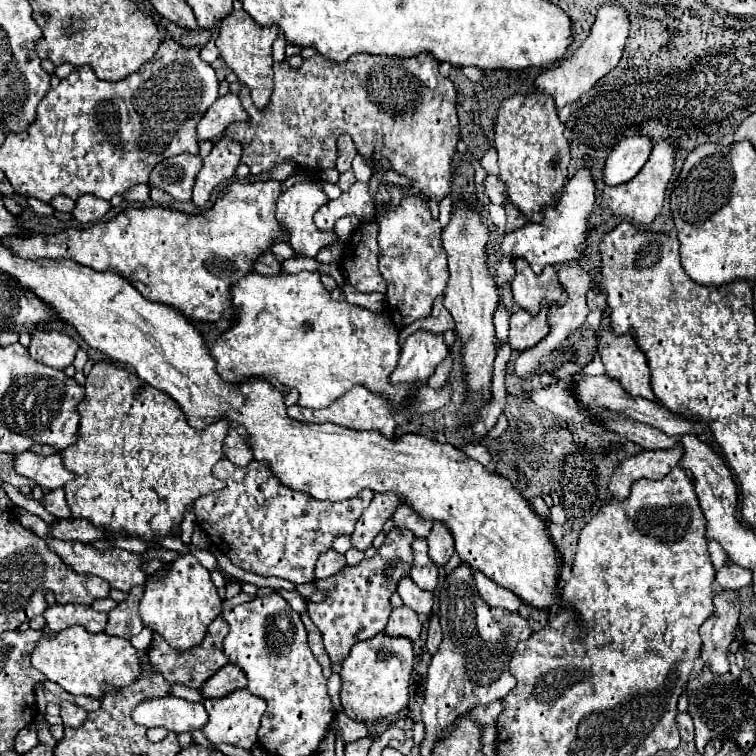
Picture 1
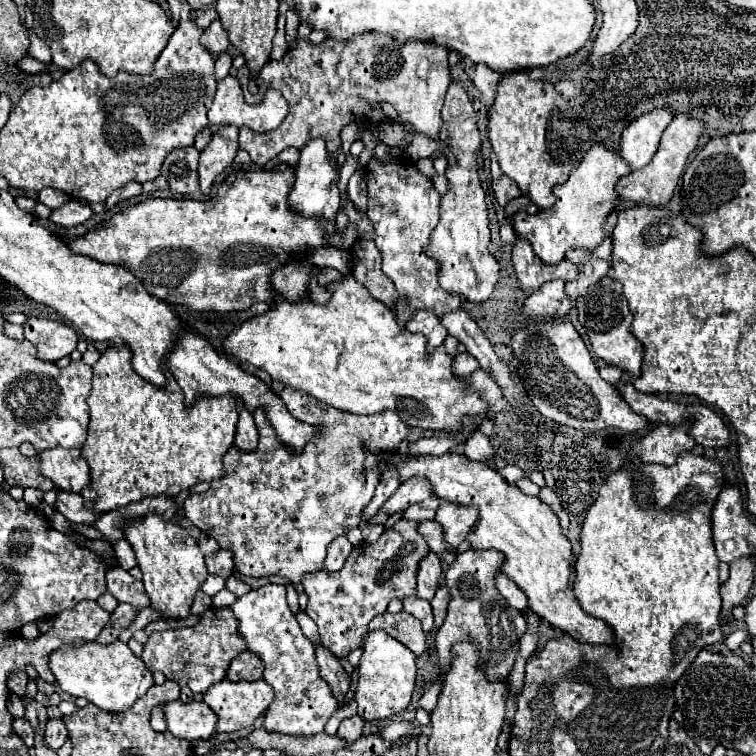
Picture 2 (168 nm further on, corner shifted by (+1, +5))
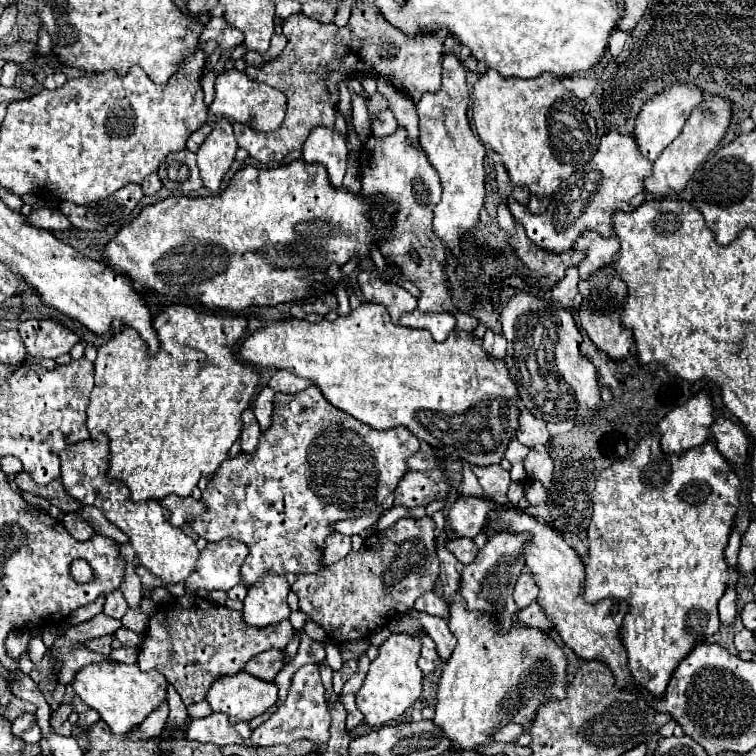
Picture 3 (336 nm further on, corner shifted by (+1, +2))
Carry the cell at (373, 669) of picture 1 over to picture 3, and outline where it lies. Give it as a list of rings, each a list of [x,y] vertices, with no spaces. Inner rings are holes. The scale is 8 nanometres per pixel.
[[[393,633],[387,641],[381,643],[377,657],[369,665],[369,673],[363,681],[363,687],[357,691],[357,707],[365,715],[365,723],[371,727],[381,727],[399,715],[403,715],[415,699],[421,695],[423,673],[417,667],[419,659],[419,641],[411,635]]]

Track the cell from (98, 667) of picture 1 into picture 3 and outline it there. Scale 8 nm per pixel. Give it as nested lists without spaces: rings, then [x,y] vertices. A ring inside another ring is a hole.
[[[101,661],[85,665],[81,671],[75,673],[73,691],[77,697],[83,699],[91,709],[95,709],[101,719],[109,725],[115,735],[129,733],[129,729],[143,723],[143,719],[167,699],[167,679],[161,677],[157,671],[141,671],[137,665],[117,663],[117,661]]]

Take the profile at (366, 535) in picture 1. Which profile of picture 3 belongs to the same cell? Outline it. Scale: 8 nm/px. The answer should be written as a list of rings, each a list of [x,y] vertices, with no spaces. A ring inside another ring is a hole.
[[[439,461],[439,469],[407,473],[395,489],[395,505],[413,509],[427,507],[431,501],[445,499],[449,493],[449,485],[441,467],[443,463]]]

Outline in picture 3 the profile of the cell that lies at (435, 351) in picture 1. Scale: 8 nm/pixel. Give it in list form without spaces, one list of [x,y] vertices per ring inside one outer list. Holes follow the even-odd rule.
[[[417,309],[403,315],[399,325],[413,329],[427,329],[435,341],[445,341],[455,327],[455,317],[451,313],[419,313]]]

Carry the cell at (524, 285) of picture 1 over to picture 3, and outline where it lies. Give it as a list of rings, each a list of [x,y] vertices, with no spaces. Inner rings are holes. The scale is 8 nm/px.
[[[517,223],[515,229],[517,229],[517,233],[509,239],[509,245],[515,249],[519,261],[525,267],[529,267],[531,271],[535,271],[543,277],[551,277],[555,281],[561,281],[569,267],[577,267],[583,261],[581,251],[567,251],[567,253],[561,253],[561,255],[547,253],[547,251],[535,247],[535,243],[531,243],[527,239],[523,225]]]

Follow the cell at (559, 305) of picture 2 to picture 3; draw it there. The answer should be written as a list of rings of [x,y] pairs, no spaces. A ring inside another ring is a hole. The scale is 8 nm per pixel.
[[[569,267],[565,279],[559,281],[559,283],[551,289],[551,299],[553,299],[553,301],[559,301],[559,305],[563,305],[565,309],[577,307],[577,305],[581,303],[581,295],[579,295],[579,291],[577,291],[577,281],[579,281],[577,269],[575,269],[575,267]]]

